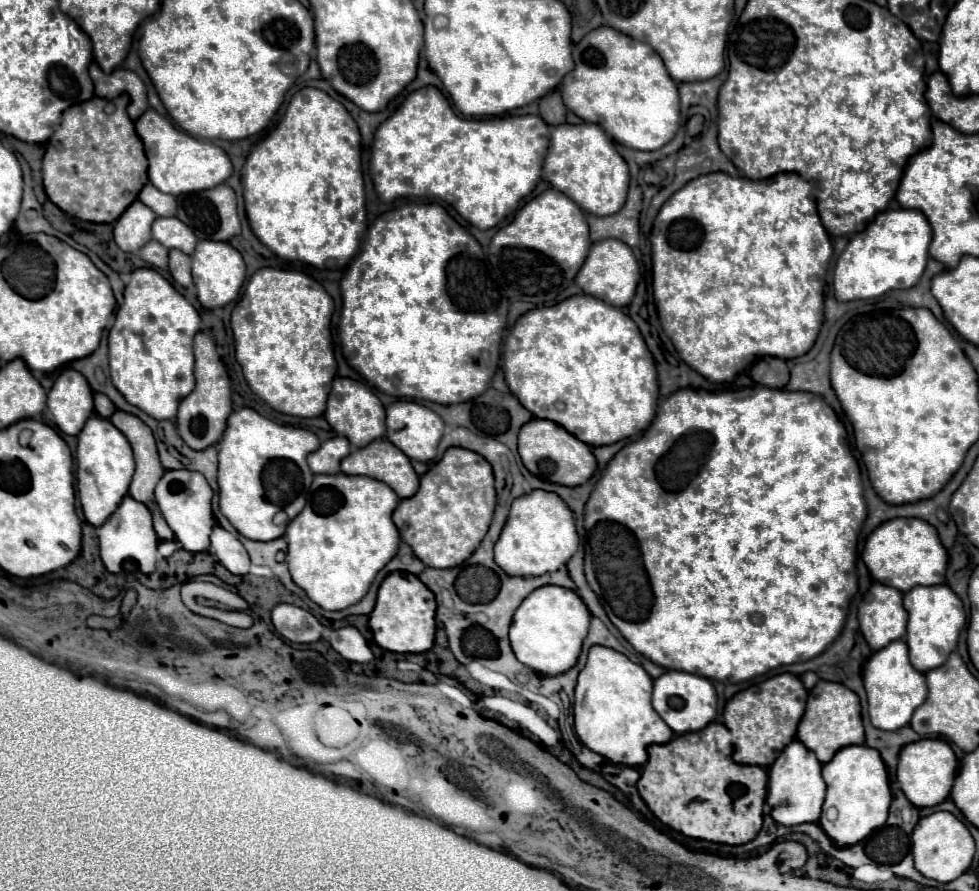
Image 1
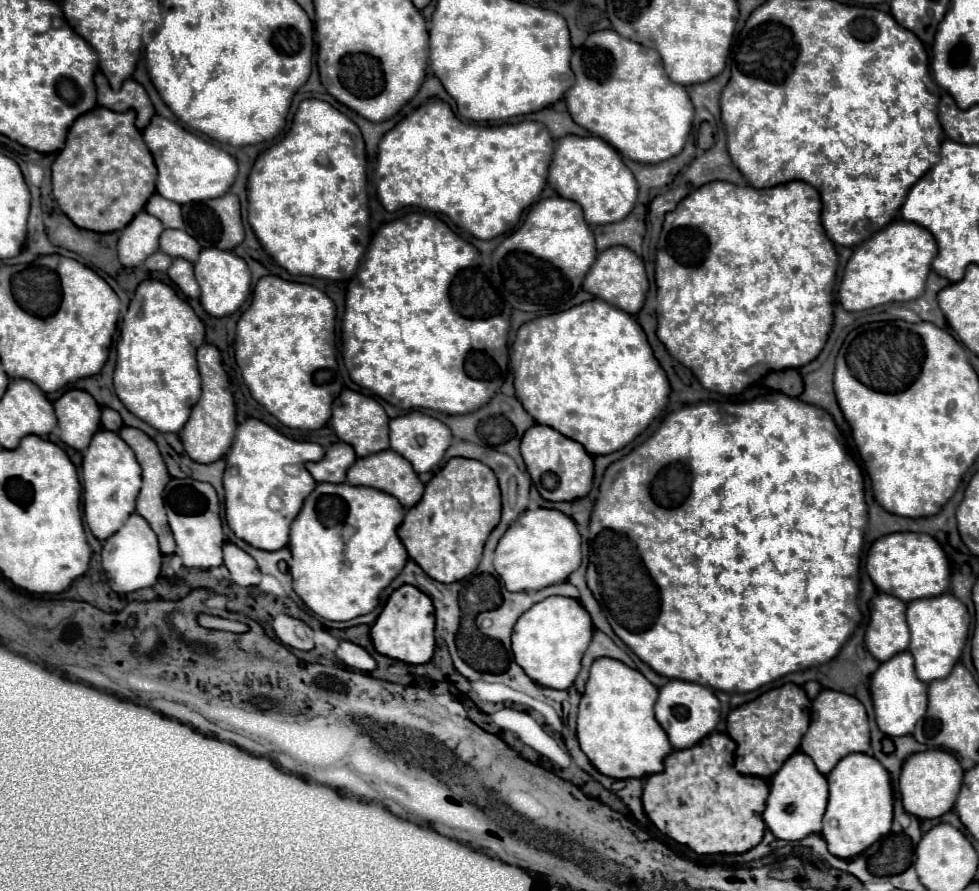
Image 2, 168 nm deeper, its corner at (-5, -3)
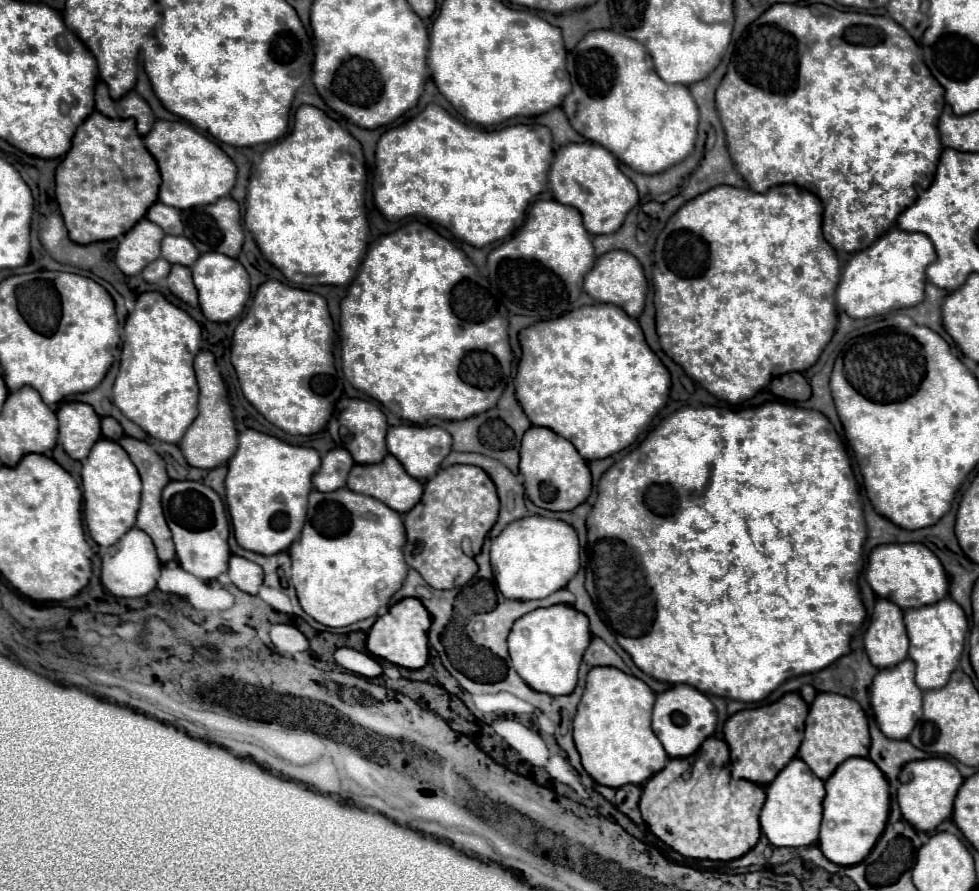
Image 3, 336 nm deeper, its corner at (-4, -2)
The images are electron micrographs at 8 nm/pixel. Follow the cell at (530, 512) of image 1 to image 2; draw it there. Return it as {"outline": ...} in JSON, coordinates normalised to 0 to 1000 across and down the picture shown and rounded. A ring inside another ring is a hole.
{"outline":[[[539,571],[513,600],[505,621],[505,639],[519,663],[550,663],[578,652],[592,636],[592,598],[584,580],[570,571]]]}

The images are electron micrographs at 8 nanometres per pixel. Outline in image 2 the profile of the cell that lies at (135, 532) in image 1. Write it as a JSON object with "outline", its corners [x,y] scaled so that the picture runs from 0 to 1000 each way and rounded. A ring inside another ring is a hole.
{"outline":[[[135,576],[123,596],[104,607],[104,640],[118,666],[133,666],[157,657],[163,648],[163,636],[165,618],[161,614],[161,603],[151,585],[147,585],[147,580],[143,580],[141,576]]]}

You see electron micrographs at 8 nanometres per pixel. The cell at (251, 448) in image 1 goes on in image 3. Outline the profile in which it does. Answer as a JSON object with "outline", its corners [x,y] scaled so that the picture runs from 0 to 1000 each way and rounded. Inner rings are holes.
{"outline":[[[263,483],[244,487],[244,503],[234,516],[230,548],[232,570],[246,615],[263,622],[285,622],[305,604],[314,577],[314,557],[320,550],[318,534],[326,527],[326,521],[326,510],[320,503],[297,501]]]}

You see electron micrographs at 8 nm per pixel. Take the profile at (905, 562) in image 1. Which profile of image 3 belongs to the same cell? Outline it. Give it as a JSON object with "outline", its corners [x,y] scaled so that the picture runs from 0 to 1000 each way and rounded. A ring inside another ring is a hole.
{"outline":[[[902,611],[892,615],[884,649],[898,671],[914,676],[920,685],[955,678],[969,667],[969,653],[959,626],[943,611]]]}

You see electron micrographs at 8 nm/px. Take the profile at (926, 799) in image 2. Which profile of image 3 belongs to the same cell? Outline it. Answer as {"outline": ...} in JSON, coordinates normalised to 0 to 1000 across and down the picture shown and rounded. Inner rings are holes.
{"outline":[[[965,851],[933,853],[918,869],[916,900],[920,907],[920,916],[939,934],[955,932],[963,920],[971,918],[973,898],[975,898],[982,880],[984,880],[984,871],[969,853],[965,853]]]}

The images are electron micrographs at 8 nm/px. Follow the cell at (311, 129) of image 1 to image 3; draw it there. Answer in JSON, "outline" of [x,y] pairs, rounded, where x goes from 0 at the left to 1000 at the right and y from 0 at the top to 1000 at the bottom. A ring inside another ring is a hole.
{"outline":[[[307,119],[301,126],[301,141],[295,153],[269,171],[267,182],[258,189],[252,209],[250,254],[258,263],[267,285],[283,299],[295,316],[307,321],[356,319],[375,281],[373,245],[373,180],[369,162],[322,119]]]}

